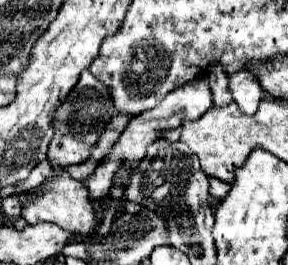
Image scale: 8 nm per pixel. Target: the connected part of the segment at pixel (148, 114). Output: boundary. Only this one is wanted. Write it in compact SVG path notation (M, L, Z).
M202 76L190 84L184 84L180 88L176 88L174 92L170 92L156 108L142 112L140 116L132 118L130 124L124 128L122 136L118 138L118 142L114 144L114 148L110 150L110 154L100 162L100 166L86 178L86 188L92 200L100 200L106 198L112 184L114 184L114 176L116 172L124 170L124 168L134 168L144 156L146 156L146 148L160 140L164 136L164 132L174 130L182 124L182 120L198 120L202 114L206 114L206 110L212 108L212 92L208 86L208 78Z

